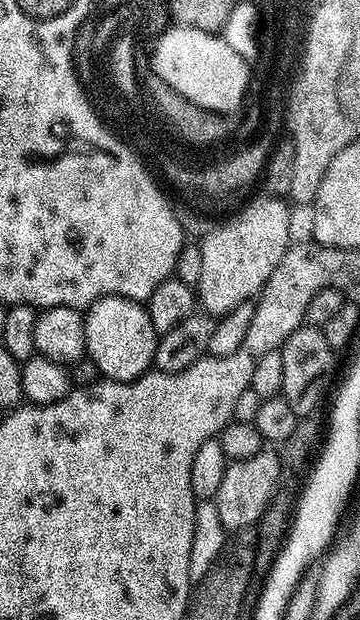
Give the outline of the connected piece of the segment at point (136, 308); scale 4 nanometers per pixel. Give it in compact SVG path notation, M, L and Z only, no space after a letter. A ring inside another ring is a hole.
M107 295L87 308L84 315L86 355L94 361L94 365L98 365L104 379L115 379L117 383L129 383L131 379L137 379L139 375L145 374L153 366L157 342L158 336L148 316L147 306L135 299L123 299L121 295Z

